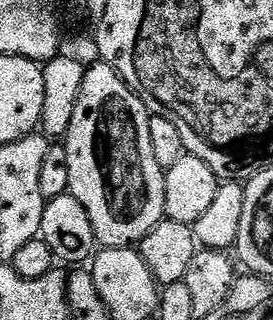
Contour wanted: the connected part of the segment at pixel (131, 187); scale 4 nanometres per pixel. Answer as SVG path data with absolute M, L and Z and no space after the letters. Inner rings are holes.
M95 61L83 73L81 93L77 109L73 109L73 121L65 136L69 157L69 193L89 213L96 244L103 247L130 247L142 244L143 239L165 217L165 169L157 165L153 157L153 145L149 142L147 106L131 92L129 85L108 63Z

